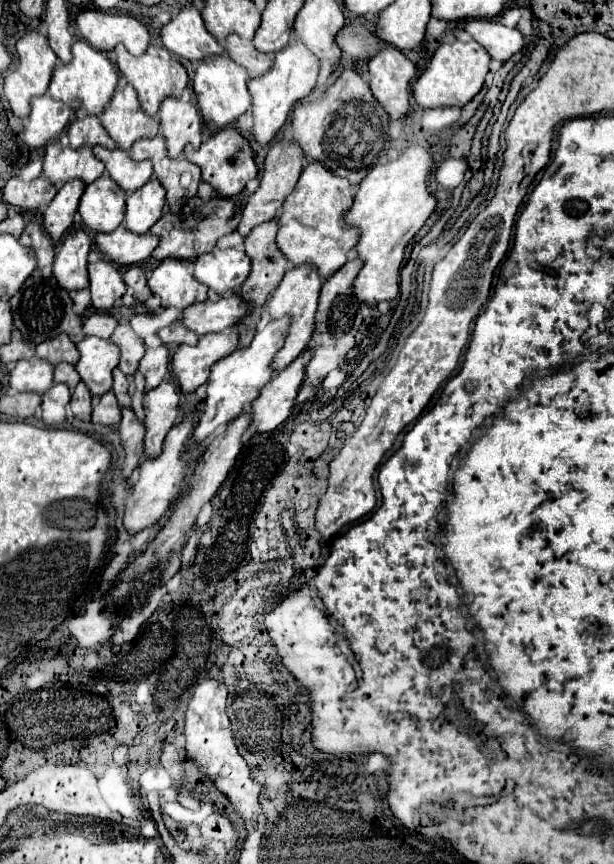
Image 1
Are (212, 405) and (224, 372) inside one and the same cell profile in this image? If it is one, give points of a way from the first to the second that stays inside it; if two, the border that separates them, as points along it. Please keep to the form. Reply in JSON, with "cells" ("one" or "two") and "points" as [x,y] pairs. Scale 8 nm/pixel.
{"cells":"one","points":[[218,389]]}

